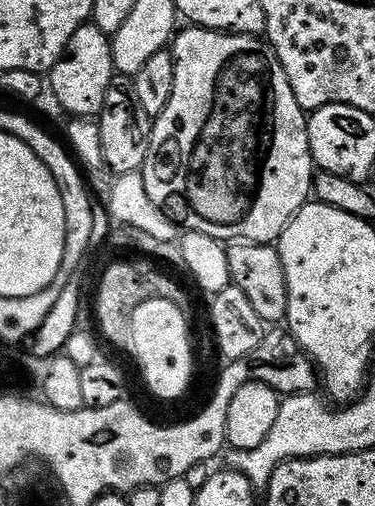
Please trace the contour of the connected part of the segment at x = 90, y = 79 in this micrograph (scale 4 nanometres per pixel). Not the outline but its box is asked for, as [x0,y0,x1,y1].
[48,23,115,118]

